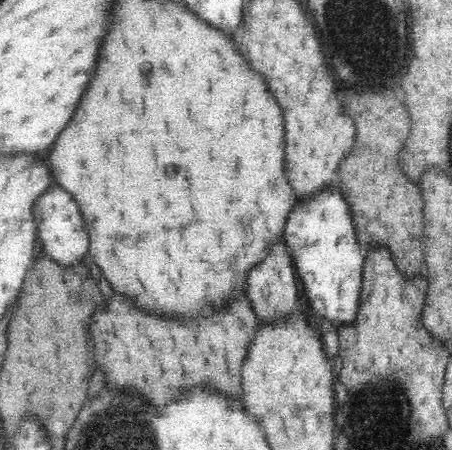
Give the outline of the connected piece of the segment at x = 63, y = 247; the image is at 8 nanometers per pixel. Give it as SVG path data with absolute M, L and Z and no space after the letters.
M60 184L49 185L38 194L32 204L32 213L37 225L37 237L52 260L68 265L86 256L89 251L89 235L84 231L81 209L78 209L77 201Z

